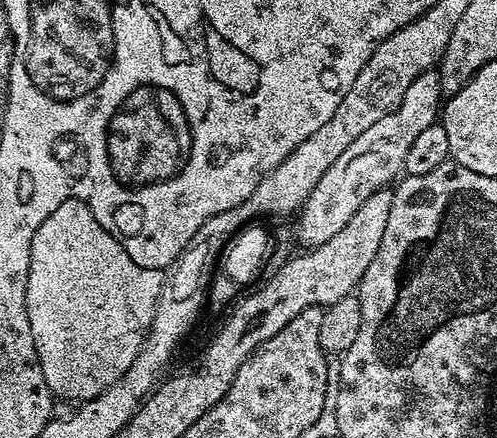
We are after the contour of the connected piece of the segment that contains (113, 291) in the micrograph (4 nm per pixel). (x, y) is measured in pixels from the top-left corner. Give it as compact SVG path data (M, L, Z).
M83 199L63 201L59 209L35 229L29 250L25 304L39 369L43 369L43 381L47 381L47 389L54 397L80 405L99 397L99 393L115 385L115 381L131 369L145 345L166 278L166 272L160 267L135 265L135 261L127 257L127 249L99 225L96 211Z

